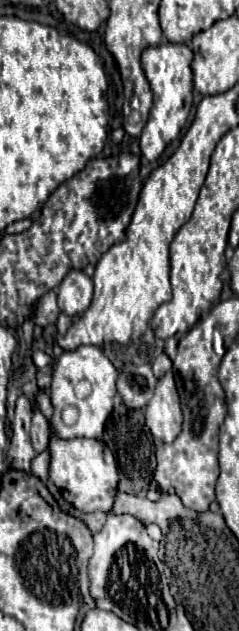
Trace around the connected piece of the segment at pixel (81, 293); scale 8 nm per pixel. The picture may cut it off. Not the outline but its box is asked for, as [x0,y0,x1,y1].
[58,271,92,317]

